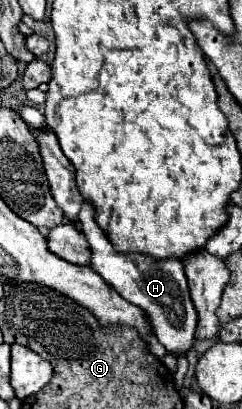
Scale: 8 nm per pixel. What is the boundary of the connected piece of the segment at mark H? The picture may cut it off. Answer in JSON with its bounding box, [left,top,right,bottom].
[79,205,197,355]

